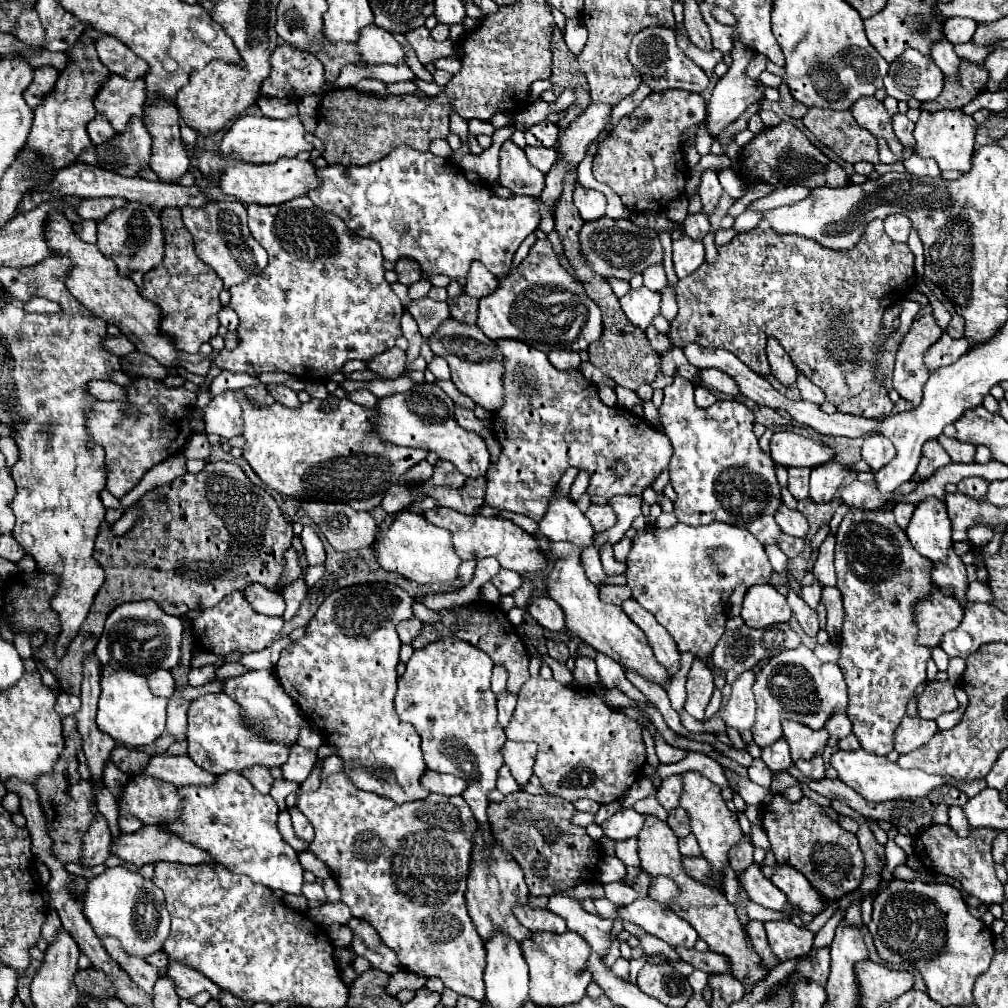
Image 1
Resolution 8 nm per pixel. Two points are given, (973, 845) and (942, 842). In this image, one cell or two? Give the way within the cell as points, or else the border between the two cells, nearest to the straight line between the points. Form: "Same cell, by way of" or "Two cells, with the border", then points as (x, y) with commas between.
Same cell, by way of (957, 846)

